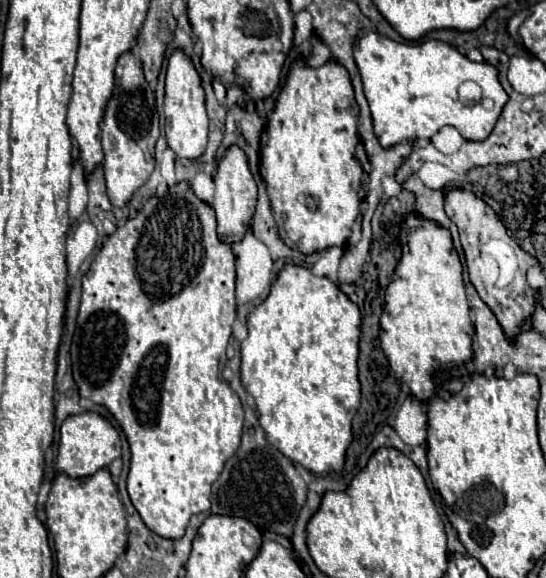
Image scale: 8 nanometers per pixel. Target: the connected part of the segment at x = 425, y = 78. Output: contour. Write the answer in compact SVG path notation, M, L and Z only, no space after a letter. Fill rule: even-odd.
M367 31L357 39L353 57L361 73L363 93L371 107L375 135L385 149L401 141L413 143L417 139L431 139L445 125L455 127L467 141L483 141L493 131L509 101L509 95L497 79L497 67L473 63L443 41L397 43ZM467 79L483 89L483 99L477 105L463 105L457 99L457 87Z

